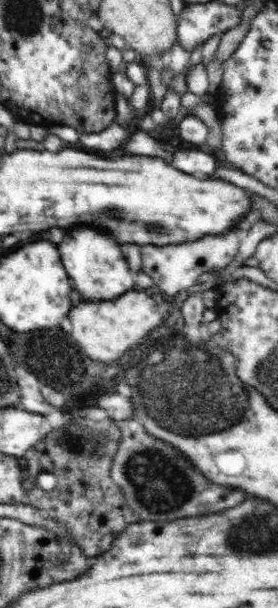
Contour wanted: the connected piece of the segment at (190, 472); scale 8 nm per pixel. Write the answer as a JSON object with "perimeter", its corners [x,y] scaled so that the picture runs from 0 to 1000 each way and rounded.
{"perimeter":[[[432,692],[439,725],[396,765],[396,783],[435,803],[453,829],[507,857],[615,859],[827,837],[885,821],[878,808],[755,794],[640,737],[532,714],[496,692]]]}

